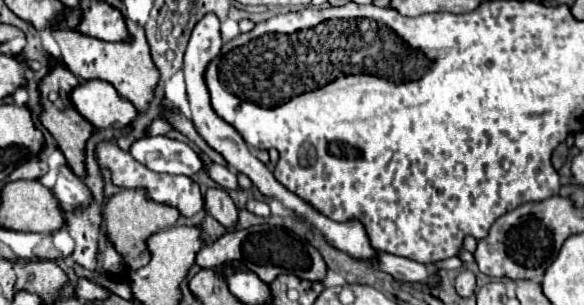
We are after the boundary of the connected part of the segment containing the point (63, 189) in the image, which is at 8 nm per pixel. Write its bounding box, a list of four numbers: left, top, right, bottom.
[53,166,91,208]

